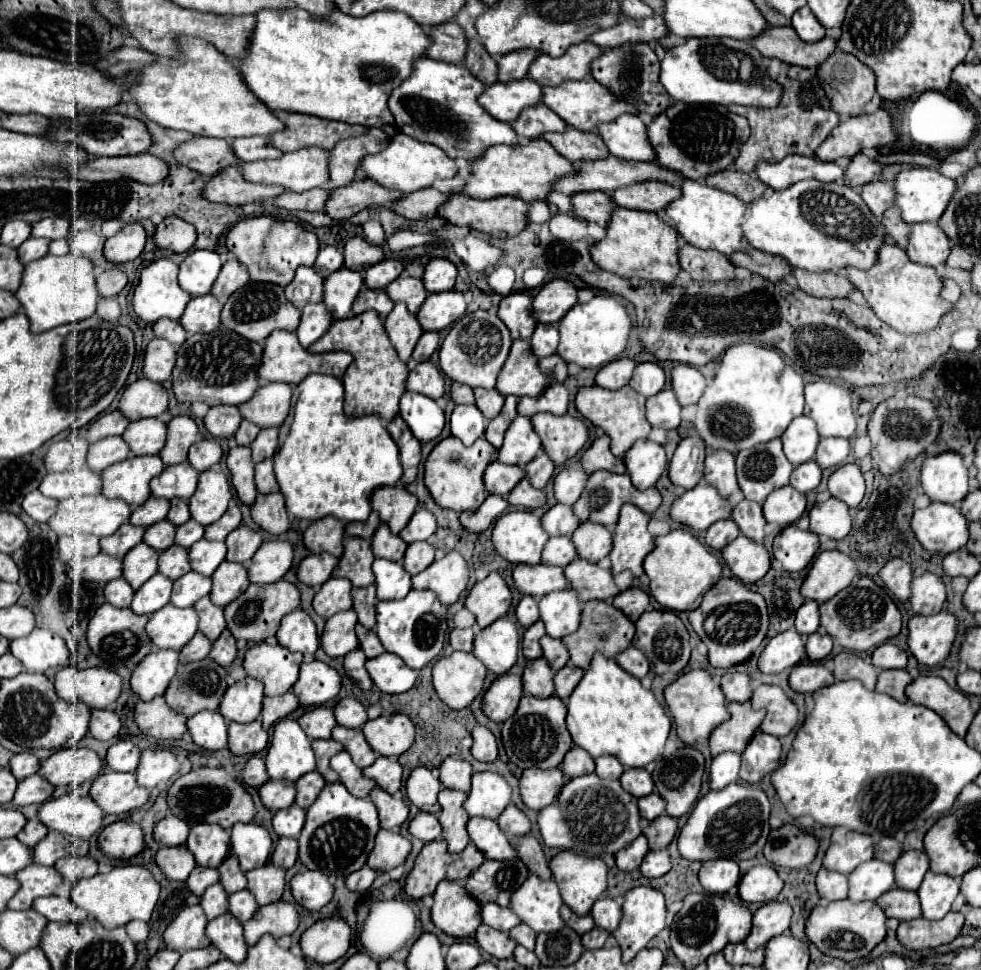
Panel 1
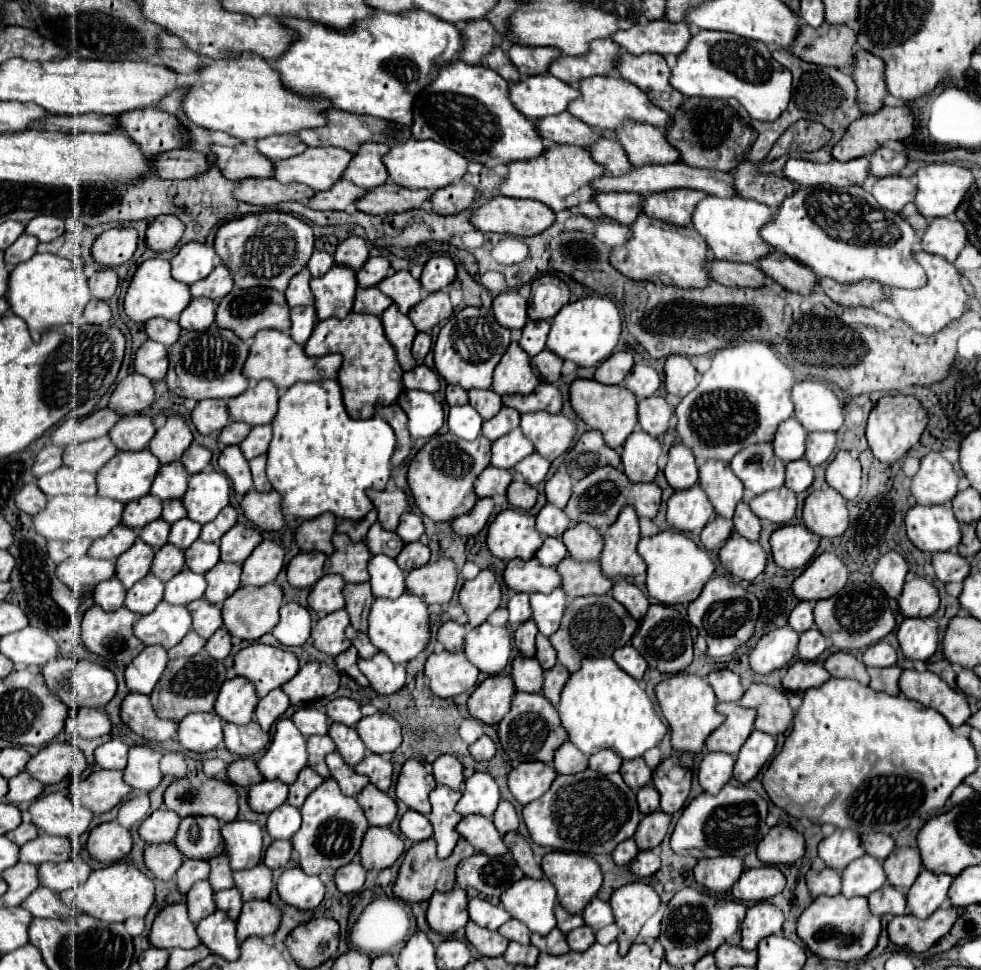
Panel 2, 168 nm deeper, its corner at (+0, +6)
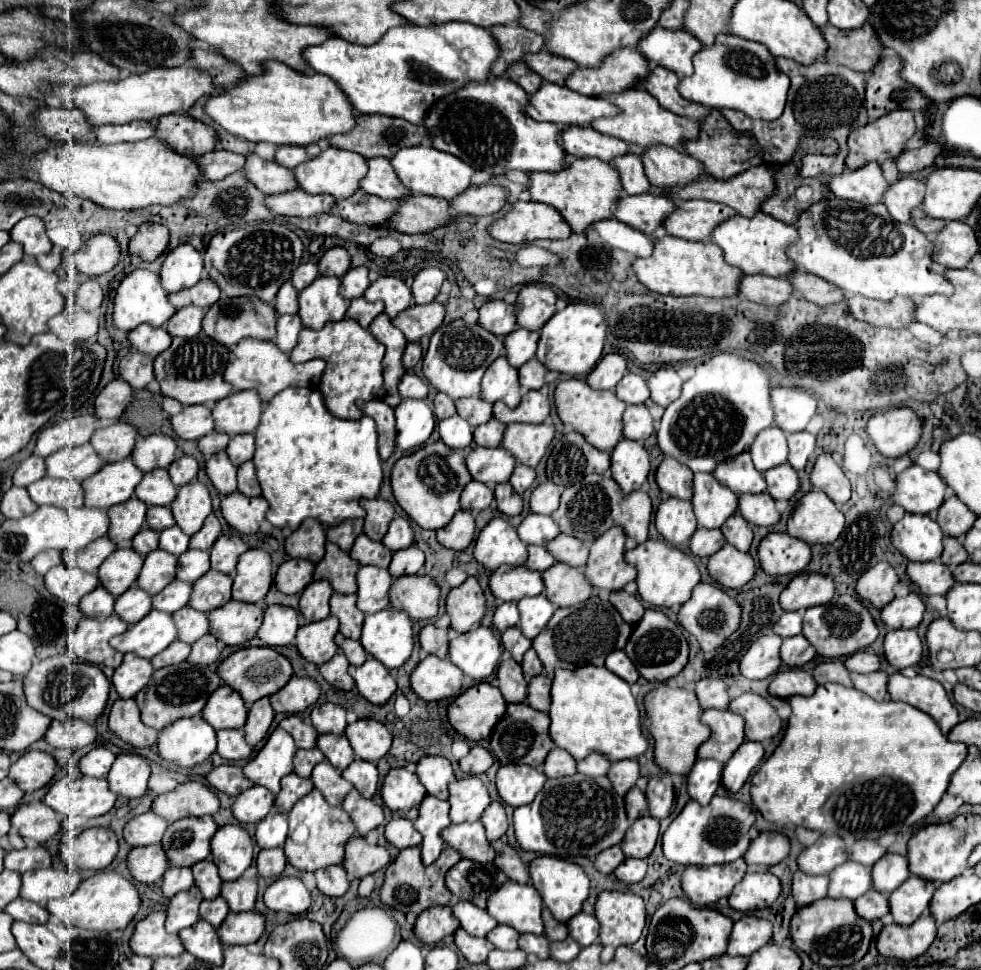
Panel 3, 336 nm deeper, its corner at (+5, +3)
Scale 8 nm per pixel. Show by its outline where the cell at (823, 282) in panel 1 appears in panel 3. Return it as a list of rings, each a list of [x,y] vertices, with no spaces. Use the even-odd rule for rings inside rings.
[[[848,296],[844,300],[848,312],[858,320],[864,320],[872,326],[888,326],[888,328],[904,328],[914,320],[914,300],[912,298],[896,298],[890,302],[872,300],[864,296]]]

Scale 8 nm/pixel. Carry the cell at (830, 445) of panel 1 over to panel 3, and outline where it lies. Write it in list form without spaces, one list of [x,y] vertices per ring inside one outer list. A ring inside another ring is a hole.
[[[796,432],[788,436],[788,448],[790,448],[790,456],[788,456],[788,464],[796,470],[802,470],[810,458],[810,454],[816,448],[816,436],[810,432]]]

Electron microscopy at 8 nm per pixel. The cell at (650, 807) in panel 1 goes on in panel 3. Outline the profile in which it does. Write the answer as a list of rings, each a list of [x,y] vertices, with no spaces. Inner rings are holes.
[[[636,786],[626,794],[626,812],[628,812],[630,820],[638,820],[640,816],[644,816],[648,812],[646,794]]]

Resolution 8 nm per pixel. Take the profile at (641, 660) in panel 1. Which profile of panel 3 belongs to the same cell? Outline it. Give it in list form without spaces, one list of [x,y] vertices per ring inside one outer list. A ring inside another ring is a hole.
[[[616,650],[616,652],[608,654],[606,668],[610,672],[614,672],[616,676],[620,676],[622,680],[626,680],[628,684],[634,684],[638,680],[638,676],[640,676],[638,670],[636,670],[636,666],[632,664],[632,660],[624,654],[624,650]]]

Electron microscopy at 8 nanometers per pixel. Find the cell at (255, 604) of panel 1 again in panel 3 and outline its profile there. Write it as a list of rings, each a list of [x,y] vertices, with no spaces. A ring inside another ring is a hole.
[[[230,600],[208,614],[210,634],[220,642],[224,642],[226,646],[230,644],[244,646],[248,640],[256,636],[262,618],[264,618],[262,606]]]

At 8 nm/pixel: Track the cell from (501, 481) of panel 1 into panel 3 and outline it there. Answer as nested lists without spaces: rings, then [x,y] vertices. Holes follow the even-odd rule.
[[[472,480],[470,484],[466,484],[460,504],[464,510],[472,510],[472,512],[480,512],[484,508],[488,508],[494,500],[494,490],[488,484],[482,484],[478,480]]]

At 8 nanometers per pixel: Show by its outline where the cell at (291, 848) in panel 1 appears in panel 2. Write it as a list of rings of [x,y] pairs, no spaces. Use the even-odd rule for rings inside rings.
[[[273,841],[273,843],[267,847],[267,851],[265,851],[263,863],[265,863],[269,869],[285,867],[287,861],[291,859],[291,853],[293,853],[291,841]]]

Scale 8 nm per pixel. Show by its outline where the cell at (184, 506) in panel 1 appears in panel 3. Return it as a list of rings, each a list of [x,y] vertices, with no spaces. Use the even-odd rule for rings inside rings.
[[[152,506],[148,508],[148,514],[146,514],[146,524],[150,528],[154,528],[156,532],[162,532],[164,528],[170,528],[174,526],[174,516],[172,516],[172,510],[170,506]]]

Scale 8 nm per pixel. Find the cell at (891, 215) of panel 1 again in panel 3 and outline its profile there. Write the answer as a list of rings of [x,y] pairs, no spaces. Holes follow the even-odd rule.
[[[914,208],[912,210],[912,224],[924,232],[924,234],[932,234],[932,232],[938,232],[946,226],[944,220],[936,220],[936,218],[928,218],[920,208]]]

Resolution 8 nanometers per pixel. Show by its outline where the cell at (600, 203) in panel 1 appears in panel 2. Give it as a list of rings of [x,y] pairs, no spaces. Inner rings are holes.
[[[597,193],[595,203],[601,207],[603,215],[619,223],[635,223],[643,213],[643,195],[639,193]]]

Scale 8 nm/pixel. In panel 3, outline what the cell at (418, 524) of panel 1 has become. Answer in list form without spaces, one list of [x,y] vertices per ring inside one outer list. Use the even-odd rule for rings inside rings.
[[[396,516],[392,522],[390,522],[390,528],[382,540],[392,552],[396,550],[404,550],[408,546],[412,546],[414,542],[414,532],[412,532],[412,526],[406,518],[400,518]]]

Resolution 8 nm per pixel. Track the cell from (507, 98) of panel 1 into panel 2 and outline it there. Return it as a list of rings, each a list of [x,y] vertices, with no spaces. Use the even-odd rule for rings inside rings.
[[[551,73],[525,77],[511,85],[513,105],[529,119],[543,119],[547,115],[557,115],[567,109],[567,105],[581,97],[577,87],[561,83]]]

